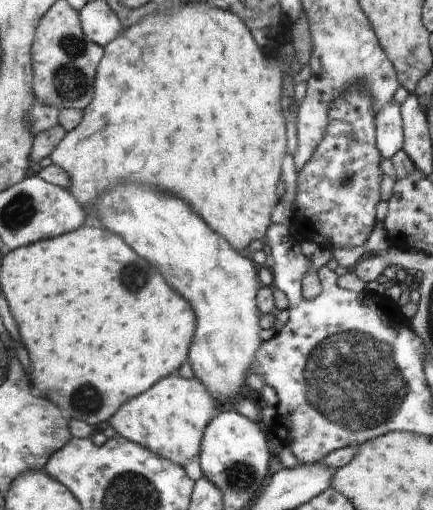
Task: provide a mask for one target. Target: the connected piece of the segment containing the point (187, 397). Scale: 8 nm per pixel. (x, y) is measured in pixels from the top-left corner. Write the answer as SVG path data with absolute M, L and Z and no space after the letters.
M178 374L159 380L148 391L124 403L109 423L118 435L183 467L198 460L202 432L215 416L216 404L202 381L196 377L186 379Z

